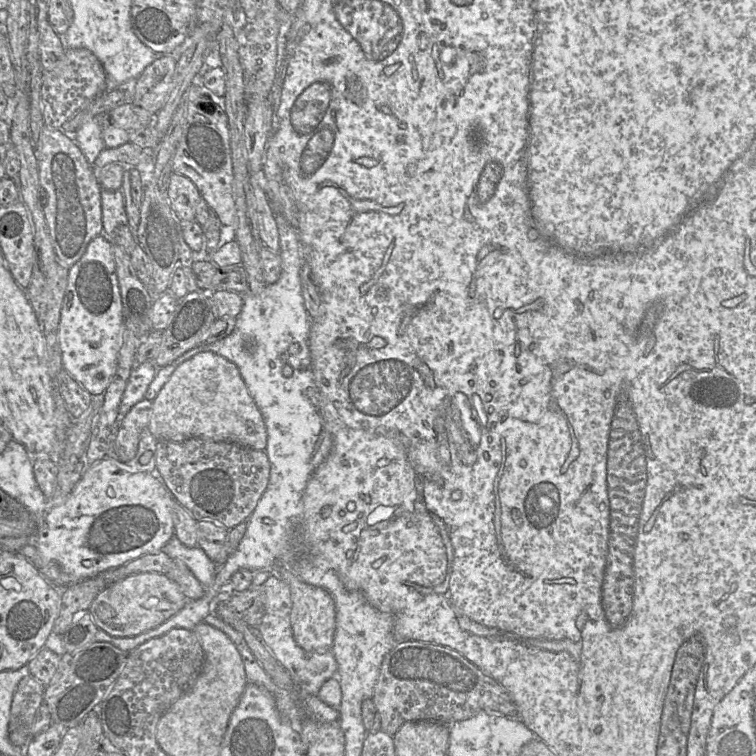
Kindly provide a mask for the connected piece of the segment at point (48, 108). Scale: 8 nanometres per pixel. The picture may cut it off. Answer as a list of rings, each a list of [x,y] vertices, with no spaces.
[[[66,48],[63,58],[49,71],[43,70],[41,106],[45,126],[61,129],[77,111],[105,91],[106,73],[98,58],[88,49]]]

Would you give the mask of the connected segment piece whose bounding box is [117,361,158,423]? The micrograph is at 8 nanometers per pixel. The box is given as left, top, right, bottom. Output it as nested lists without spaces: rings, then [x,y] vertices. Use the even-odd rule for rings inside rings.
[[[146,361],[134,365],[121,397],[117,423],[121,421],[137,402],[145,399],[145,393],[152,382],[157,369],[158,368],[153,361]]]

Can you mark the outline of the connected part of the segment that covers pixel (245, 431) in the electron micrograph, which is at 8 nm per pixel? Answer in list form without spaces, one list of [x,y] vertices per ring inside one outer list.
[[[200,352],[177,366],[152,401],[147,428],[157,441],[179,442],[188,438],[206,438],[218,442],[231,442],[256,450],[265,450],[267,444],[264,418],[238,368],[231,361],[213,352]]]

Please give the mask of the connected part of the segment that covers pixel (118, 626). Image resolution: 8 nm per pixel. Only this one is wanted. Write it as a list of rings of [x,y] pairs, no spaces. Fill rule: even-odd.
[[[141,572],[107,586],[92,602],[88,612],[98,629],[113,637],[134,637],[167,621],[186,604],[179,586],[165,574]]]

